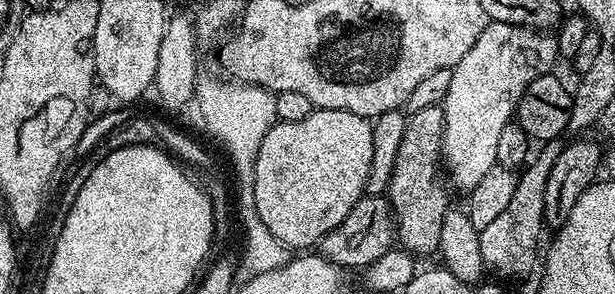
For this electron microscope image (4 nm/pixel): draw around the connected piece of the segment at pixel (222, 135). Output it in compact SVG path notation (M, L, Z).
M209 78L198 81L197 93L195 95L195 107L201 113L201 118L205 121L205 130L218 142L219 145L225 146L229 153L229 158L233 161L233 166L237 169L237 174L245 180L252 179L253 165L255 156L259 156L259 144L263 144L263 136L267 136L273 123L277 121L275 112L275 94L272 90L265 90L261 86L251 86L236 80L224 80L220 82L217 78Z

